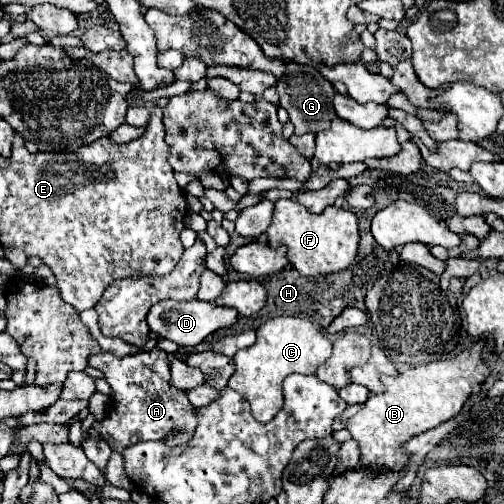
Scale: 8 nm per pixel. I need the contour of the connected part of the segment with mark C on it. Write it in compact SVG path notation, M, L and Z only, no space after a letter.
M274 317L262 323L256 331L256 343L234 355L236 371L228 385L244 393L252 405L252 415L266 423L282 409L282 381L290 373L312 375L330 357L332 343L302 317Z

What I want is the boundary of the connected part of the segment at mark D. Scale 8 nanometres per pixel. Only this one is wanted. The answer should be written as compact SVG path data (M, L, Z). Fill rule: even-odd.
M166 299L166 301L152 305L152 309L148 313L148 327L156 335L174 341L180 347L194 347L200 341L204 341L210 333L236 323L236 317L238 317L238 313L234 309L218 307L216 303L206 303L206 301L200 301L200 299L192 299L192 301Z

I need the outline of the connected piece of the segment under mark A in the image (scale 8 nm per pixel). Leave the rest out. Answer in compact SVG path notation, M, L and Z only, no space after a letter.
M152 349L136 355L116 357L110 351L100 351L94 357L90 357L90 367L100 369L114 391L112 399L116 405L112 405L104 421L94 423L94 429L112 447L112 451L122 453L126 447L138 441L158 441L166 437L172 431L172 427L182 431L182 435L174 439L176 445L184 445L192 437L190 433L196 427L194 407L190 405L184 391L178 391L168 383L170 367L166 353Z

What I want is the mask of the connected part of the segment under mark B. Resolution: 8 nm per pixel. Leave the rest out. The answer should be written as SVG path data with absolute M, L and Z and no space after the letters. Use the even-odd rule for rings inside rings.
M478 341L452 358L416 365L396 377L382 375L386 391L370 395L362 409L346 421L346 429L360 447L360 467L400 471L408 459L400 453L400 445L404 441L456 417L470 397L472 387L480 385L490 373L482 363L482 349L484 341Z

